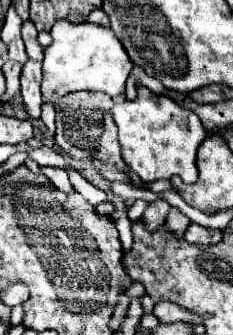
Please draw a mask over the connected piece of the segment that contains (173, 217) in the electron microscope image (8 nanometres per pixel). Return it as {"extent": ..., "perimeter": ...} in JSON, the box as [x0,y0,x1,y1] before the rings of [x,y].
{"extent":[165,207,191,239],"perimeter":[[[171,207],[169,215],[167,215],[167,221],[165,221],[167,229],[171,229],[171,231],[181,239],[183,233],[185,233],[185,229],[189,227],[189,223],[191,223],[191,221],[189,221],[177,207]]]}

